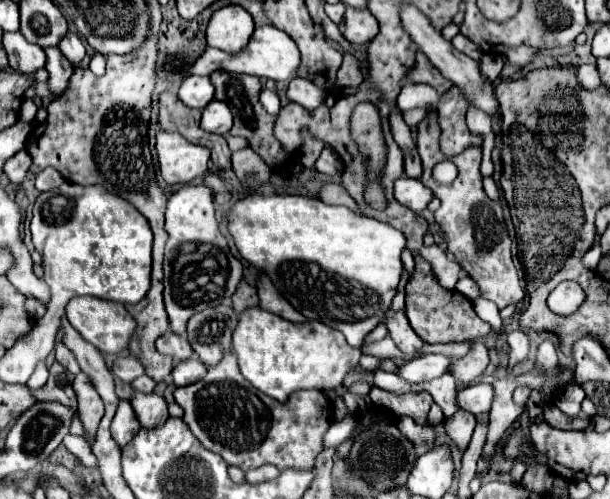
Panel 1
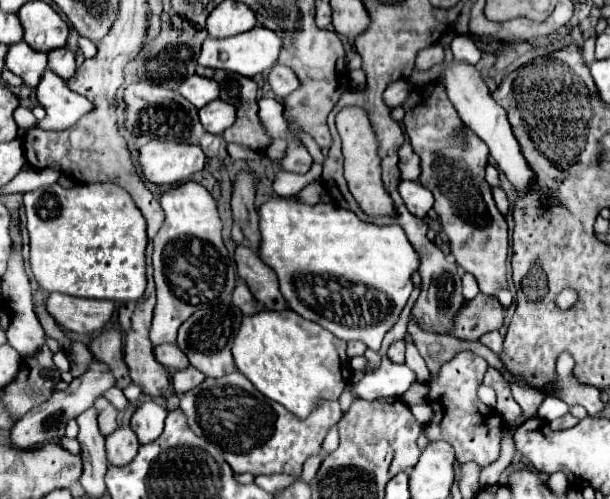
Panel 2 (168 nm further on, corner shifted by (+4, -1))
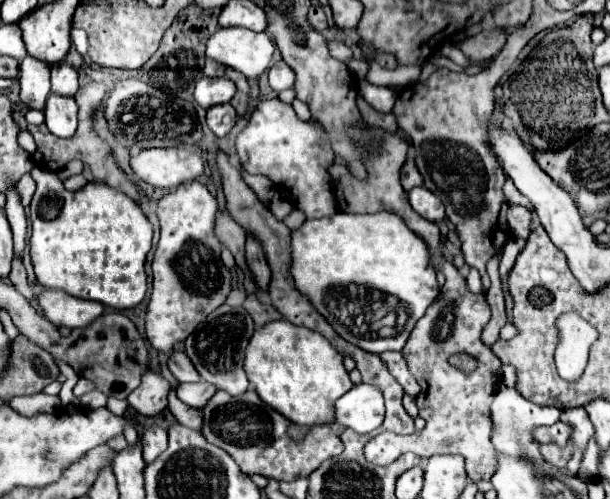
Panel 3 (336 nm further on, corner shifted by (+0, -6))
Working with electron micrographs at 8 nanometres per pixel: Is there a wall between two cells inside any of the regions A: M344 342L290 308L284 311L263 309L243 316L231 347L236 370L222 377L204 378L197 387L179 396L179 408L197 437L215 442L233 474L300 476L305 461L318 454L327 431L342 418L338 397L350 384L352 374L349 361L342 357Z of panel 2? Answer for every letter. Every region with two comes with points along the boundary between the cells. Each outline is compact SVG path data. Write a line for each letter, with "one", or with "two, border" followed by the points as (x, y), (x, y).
A: two, border (236, 370), (265, 396), (276, 400), (299, 418), (306, 416), (320, 399), (337, 400)

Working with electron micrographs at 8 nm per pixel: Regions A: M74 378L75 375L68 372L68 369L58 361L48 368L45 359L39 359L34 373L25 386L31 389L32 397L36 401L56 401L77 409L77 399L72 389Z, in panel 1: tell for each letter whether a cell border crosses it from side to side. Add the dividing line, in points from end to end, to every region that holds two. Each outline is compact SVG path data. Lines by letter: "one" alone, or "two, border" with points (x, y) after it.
A: two, border (49, 368), (46, 381), (41, 386), (31, 389)

